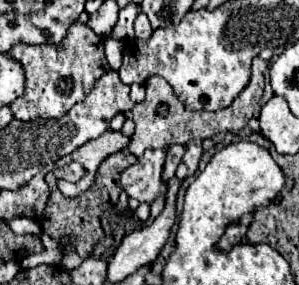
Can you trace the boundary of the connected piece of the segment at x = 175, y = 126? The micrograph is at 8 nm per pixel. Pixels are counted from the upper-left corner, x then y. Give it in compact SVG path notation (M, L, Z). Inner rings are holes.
M257 56L253 60L253 74L251 74L251 80L249 80L247 88L227 108L221 108L217 112L187 112L187 108L175 98L167 80L161 78L161 76L151 76L143 84L145 86L145 100L137 102L131 110L133 122L135 122L135 132L129 140L127 150L139 158L147 148L169 148L171 144L187 144L189 140L205 140L205 138L213 138L213 136L223 134L223 132L237 134L243 126L247 126L249 118L255 116L255 110L257 110L257 104L261 100L263 86L265 86L267 66L269 66L269 62L261 60ZM161 104L165 104L167 110L169 110L165 116L157 114L157 106L161 106Z

